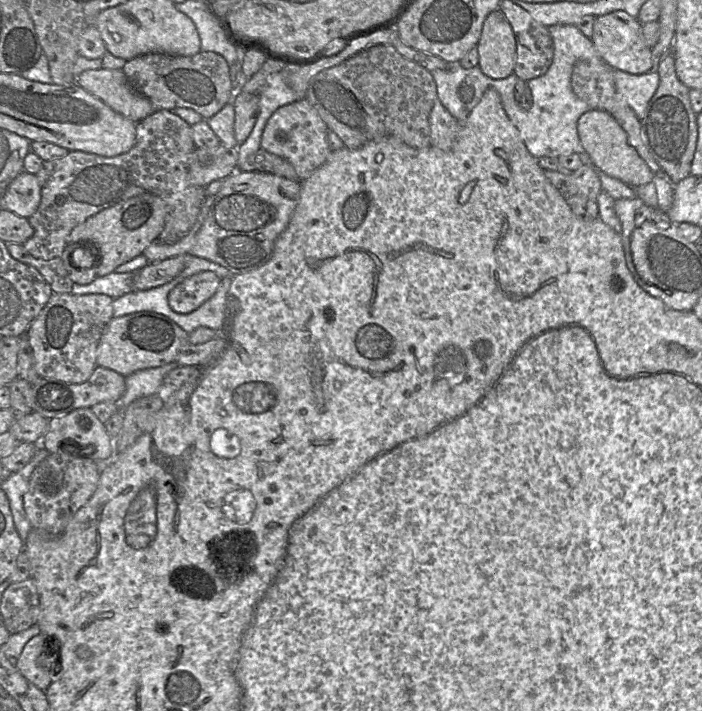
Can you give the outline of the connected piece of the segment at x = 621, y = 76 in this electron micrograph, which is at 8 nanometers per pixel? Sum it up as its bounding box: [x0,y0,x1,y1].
[613,69,659,120]

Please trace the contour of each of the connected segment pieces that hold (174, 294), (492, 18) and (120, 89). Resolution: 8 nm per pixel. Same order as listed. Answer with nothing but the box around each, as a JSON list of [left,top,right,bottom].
[[169,271,221,313],[478,9,516,79],[76,69,156,123]]

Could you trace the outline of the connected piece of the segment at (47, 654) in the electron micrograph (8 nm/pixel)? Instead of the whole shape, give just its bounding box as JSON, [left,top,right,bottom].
[15,632,60,693]

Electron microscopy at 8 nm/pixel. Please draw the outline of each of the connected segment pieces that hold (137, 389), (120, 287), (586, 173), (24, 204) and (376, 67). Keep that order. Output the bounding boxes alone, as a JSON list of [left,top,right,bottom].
[[119,362,178,409],[73,271,134,299],[560,165,602,200],[3,172,41,218],[306,44,437,149]]

